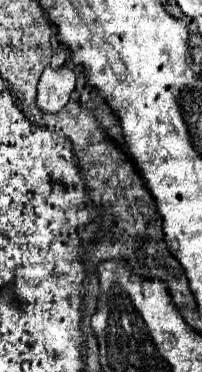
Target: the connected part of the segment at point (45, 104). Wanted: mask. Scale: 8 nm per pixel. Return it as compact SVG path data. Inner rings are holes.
M66 66L56 70L46 68L38 82L38 96L36 96L38 108L42 112L62 110L68 104L74 86L76 86L76 76L70 68Z

